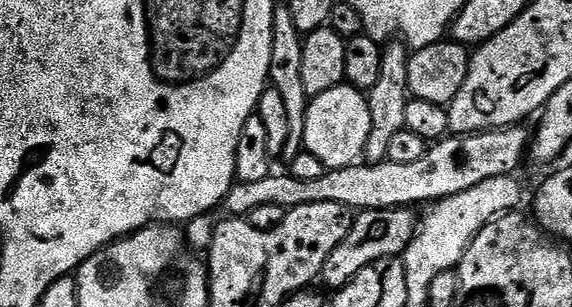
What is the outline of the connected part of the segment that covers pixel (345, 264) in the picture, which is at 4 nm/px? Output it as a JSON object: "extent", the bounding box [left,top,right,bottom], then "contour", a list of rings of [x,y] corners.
{"extent":[321,208,416,290],"contour":[[[371,208],[362,210],[353,217],[350,233],[328,254],[328,262],[324,262],[321,283],[326,283],[330,290],[345,288],[350,281],[356,278],[360,270],[364,270],[369,264],[375,264],[381,260],[401,257],[406,247],[414,240],[416,231],[415,209],[405,208]]]}

